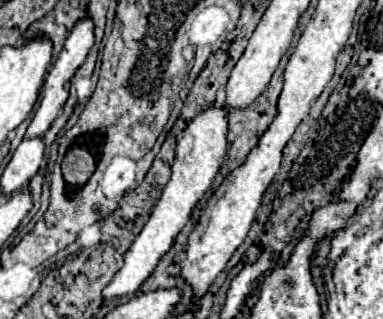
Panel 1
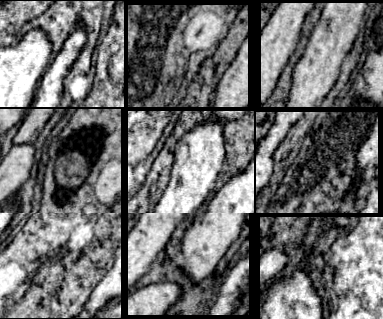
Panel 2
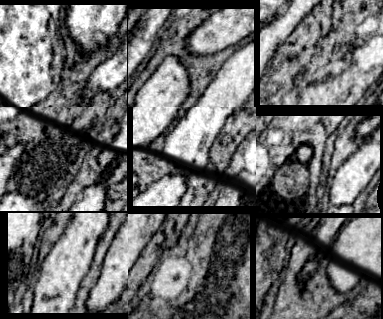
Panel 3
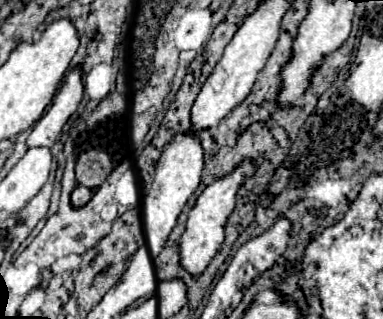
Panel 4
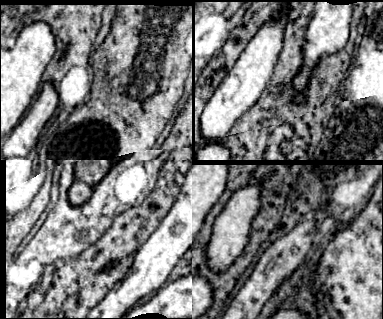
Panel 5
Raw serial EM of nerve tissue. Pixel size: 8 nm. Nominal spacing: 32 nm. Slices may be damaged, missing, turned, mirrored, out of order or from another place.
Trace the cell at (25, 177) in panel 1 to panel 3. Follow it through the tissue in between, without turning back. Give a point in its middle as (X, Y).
(349, 179)

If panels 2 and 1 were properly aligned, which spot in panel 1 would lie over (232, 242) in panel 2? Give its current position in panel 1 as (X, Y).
(238, 246)

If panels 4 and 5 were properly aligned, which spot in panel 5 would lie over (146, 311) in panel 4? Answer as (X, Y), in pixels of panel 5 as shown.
(150, 307)

